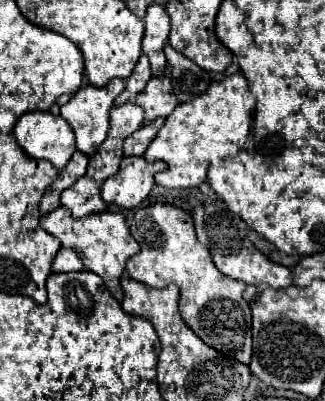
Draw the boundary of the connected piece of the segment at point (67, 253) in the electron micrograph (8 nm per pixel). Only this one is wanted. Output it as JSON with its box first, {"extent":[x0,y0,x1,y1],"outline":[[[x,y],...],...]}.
{"extent":[52,249,84,273],"outline":[[[60,249],[56,253],[52,269],[54,269],[54,273],[68,273],[68,271],[82,271],[84,265],[72,249]]]}

